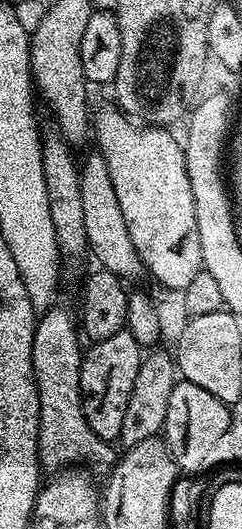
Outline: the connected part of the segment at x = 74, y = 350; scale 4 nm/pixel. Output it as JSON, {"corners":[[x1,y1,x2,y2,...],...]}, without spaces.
{"corners":[[55,304,37,319,32,336,32,368,34,379,38,389,40,400,40,428,38,429,38,463,43,471,58,472,63,468,74,468,81,464,88,466,113,467,116,462,116,453,107,439,96,436,92,428,88,428,88,420,84,420,84,404,80,392,80,368,82,367,82,355,84,346,78,343,80,339,80,326,74,318,65,310,61,304]]}

